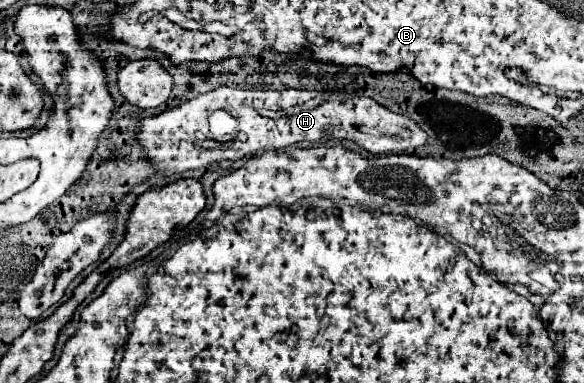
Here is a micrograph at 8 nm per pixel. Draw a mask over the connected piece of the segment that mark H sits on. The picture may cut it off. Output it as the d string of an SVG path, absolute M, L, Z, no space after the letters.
M222 86L216 90L199 94L197 98L169 108L157 116L141 120L137 126L137 142L145 150L145 158L163 176L205 168L223 160L239 160L245 150L223 148L223 142L213 140L209 134L209 116L215 110L235 112L239 132L249 136L249 158L263 150L279 150L297 142L323 142L323 140L351 140L367 152L379 154L411 154L415 148L425 144L427 134L407 116L395 114L385 106L365 96L331 96L329 100L317 100L317 92L301 90L241 90Z

